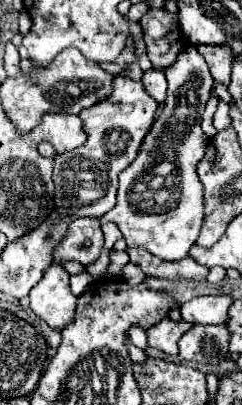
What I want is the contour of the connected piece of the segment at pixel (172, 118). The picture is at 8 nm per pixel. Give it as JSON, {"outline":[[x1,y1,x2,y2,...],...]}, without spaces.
{"outline":[[186,42,176,62,164,72,168,78,166,108,146,134,138,160,118,176,120,186,116,206,100,218,100,222,116,222,128,248,144,248,162,260,180,262,196,244,204,222,204,190,196,168,208,146,200,122,204,106,212,96,214,78,192,42]]}

